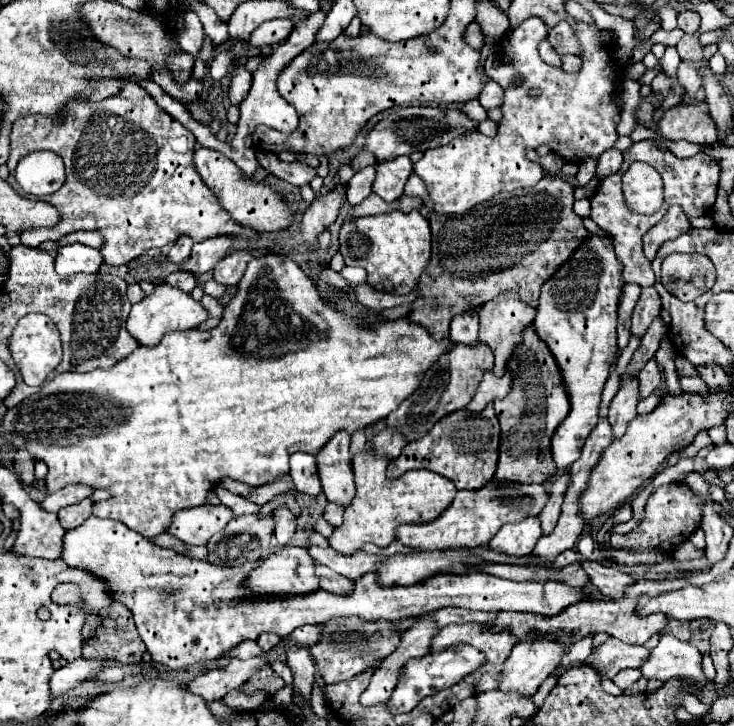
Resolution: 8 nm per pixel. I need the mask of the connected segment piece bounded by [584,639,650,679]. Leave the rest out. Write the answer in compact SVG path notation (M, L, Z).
M608 639L592 655L584 661L584 665L592 667L598 675L606 679L614 679L620 669L640 667L648 659L648 649L642 645L626 645L618 639Z

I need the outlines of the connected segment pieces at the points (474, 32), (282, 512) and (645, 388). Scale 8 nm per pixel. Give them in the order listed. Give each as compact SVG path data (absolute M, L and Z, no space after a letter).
M476 21L470 23L470 27L464 33L464 41L472 47L472 49L482 49L484 47L484 35L480 35L480 27L476 27Z
M278 507L274 511L274 519L276 519L276 531L274 537L280 545L286 545L290 541L290 537L296 531L296 517L292 515L292 511L288 507Z
M650 359L650 361L644 365L644 369L640 371L638 379L640 379L640 399L652 395L652 393L658 389L660 379L662 379L662 373L660 373L660 369L658 369L658 363L656 363L654 359Z

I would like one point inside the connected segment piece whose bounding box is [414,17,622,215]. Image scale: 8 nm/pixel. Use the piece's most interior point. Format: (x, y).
(575, 116)

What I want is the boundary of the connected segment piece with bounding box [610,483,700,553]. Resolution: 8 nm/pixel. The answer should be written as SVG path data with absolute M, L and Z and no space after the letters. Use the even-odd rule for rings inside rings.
M668 483L658 487L648 503L646 503L646 517L631 532L621 535L612 533L610 535L610 544L613 549L658 549L658 551L674 551L676 545L684 543L696 529L700 527L700 499L692 495L688 487L682 483Z

